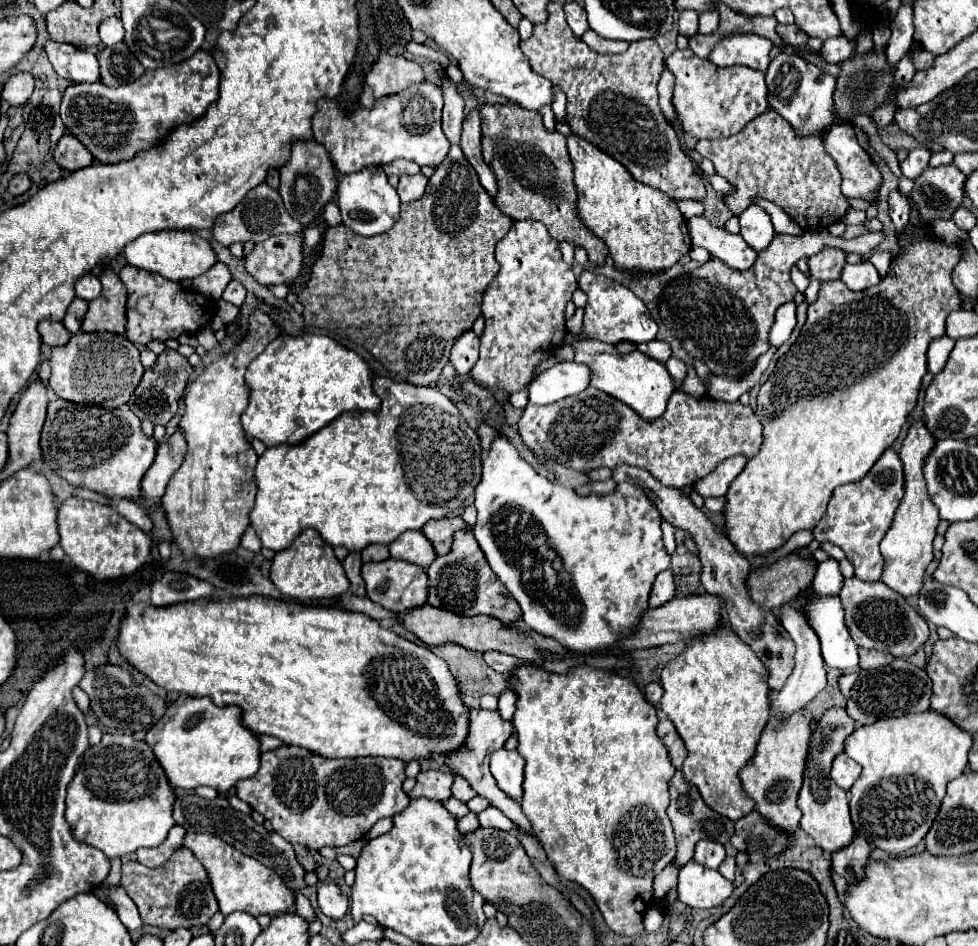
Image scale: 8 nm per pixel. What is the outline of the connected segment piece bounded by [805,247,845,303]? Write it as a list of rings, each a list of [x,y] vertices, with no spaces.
[[[823,249],[821,255],[813,255],[809,259],[809,287],[805,291],[805,299],[813,303],[817,299],[817,291],[823,281],[833,281],[841,277],[841,269],[845,265],[845,253]]]

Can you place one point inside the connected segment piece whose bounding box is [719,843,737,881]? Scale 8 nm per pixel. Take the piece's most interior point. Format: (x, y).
(727, 868)

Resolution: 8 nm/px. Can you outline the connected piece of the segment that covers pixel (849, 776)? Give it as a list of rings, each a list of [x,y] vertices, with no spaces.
[[[839,753],[833,759],[833,767],[831,767],[831,779],[843,789],[849,791],[851,785],[859,779],[861,775],[861,765],[855,763],[853,759],[849,759],[845,753]]]

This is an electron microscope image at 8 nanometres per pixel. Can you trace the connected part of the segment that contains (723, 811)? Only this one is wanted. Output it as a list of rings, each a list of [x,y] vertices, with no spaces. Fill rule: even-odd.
[[[721,625],[711,637],[691,639],[687,649],[677,655],[661,673],[661,685],[665,689],[659,707],[673,721],[677,733],[681,735],[687,747],[687,759],[683,763],[685,777],[699,789],[703,801],[717,811],[719,815],[729,817],[731,821],[741,819],[743,815],[755,809],[755,801],[743,791],[739,771],[753,757],[759,735],[769,721],[769,685],[767,669],[757,659],[757,655],[725,625]]]

